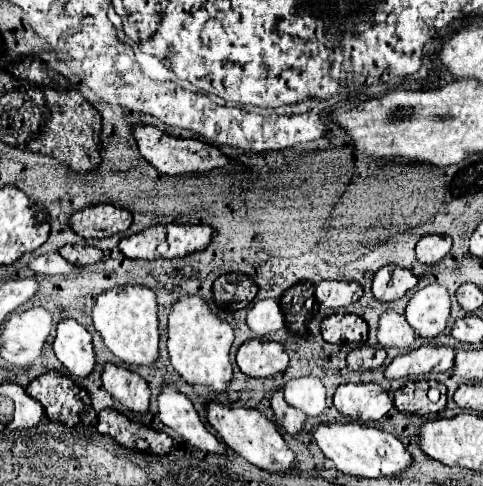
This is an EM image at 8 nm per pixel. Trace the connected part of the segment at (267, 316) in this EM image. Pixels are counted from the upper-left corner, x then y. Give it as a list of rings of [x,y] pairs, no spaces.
[[[266,298],[266,300],[254,302],[248,308],[248,326],[258,338],[270,338],[270,334],[284,328],[284,316],[278,300]]]

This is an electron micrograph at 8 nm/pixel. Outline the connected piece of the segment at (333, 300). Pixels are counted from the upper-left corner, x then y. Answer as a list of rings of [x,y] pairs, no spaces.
[[[322,280],[316,286],[316,298],[328,308],[344,308],[362,298],[362,286],[346,280]]]

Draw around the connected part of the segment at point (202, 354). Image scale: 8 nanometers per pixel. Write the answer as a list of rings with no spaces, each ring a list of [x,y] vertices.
[[[186,294],[178,298],[168,314],[168,354],[174,370],[196,386],[210,386],[216,392],[224,392],[232,380],[230,346],[234,340],[232,326],[220,320],[198,294]]]

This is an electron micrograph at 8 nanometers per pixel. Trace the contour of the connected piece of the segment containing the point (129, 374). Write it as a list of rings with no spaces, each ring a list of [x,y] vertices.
[[[108,362],[102,370],[102,386],[132,412],[138,414],[148,412],[150,388],[140,374]]]

